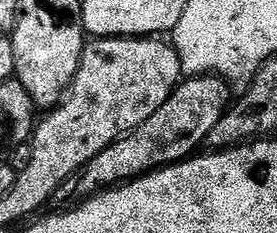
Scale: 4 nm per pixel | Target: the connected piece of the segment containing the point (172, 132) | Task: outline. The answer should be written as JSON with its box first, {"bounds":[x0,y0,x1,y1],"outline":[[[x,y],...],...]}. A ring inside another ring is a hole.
{"bounds":[52,74,231,208],"outline":[[[203,74],[200,78],[186,77],[177,83],[163,105],[139,128],[124,134],[115,144],[103,148],[95,160],[87,160],[70,178],[63,180],[53,194],[52,205],[57,208],[79,206],[94,194],[116,188],[152,170],[174,166],[185,158],[196,155],[205,146],[207,136],[231,105],[231,87],[219,77]]]}

